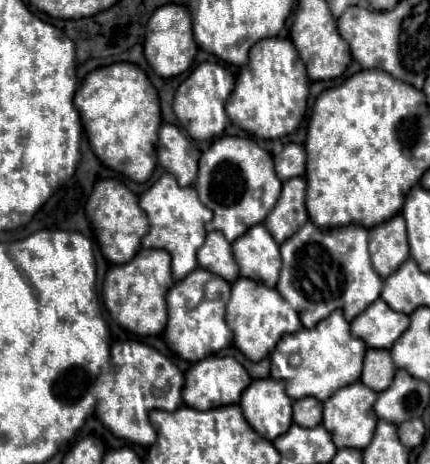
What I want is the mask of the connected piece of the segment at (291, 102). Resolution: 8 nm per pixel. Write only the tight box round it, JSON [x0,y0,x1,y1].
[227,38,309,140]

